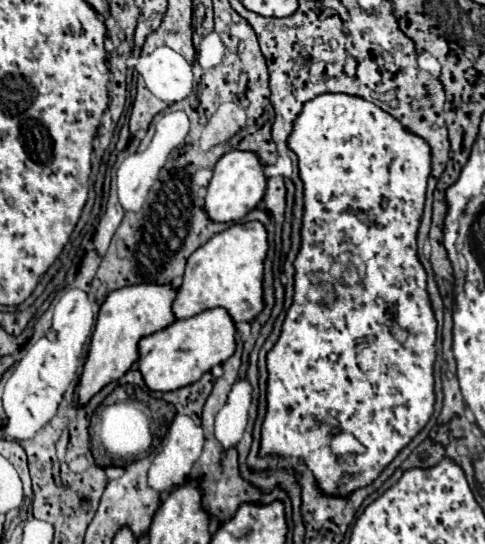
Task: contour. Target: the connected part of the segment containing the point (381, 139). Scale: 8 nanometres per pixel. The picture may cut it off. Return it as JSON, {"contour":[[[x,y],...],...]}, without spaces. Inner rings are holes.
{"contour":[[[320,94],[314,100],[306,102],[300,116],[294,122],[294,130],[288,138],[288,146],[298,156],[300,178],[304,182],[304,224],[302,224],[302,248],[296,256],[296,276],[294,276],[294,304],[286,314],[282,336],[268,352],[268,412],[262,426],[262,444],[260,456],[264,454],[280,454],[280,456],[298,456],[302,458],[314,472],[318,486],[326,494],[340,494],[348,496],[356,488],[372,484],[380,472],[394,460],[394,456],[426,426],[434,410],[434,340],[436,340],[436,320],[434,312],[428,302],[426,292],[426,272],[416,254],[416,232],[420,226],[420,216],[426,198],[426,180],[430,176],[430,146],[416,134],[410,134],[396,118],[388,112],[380,110],[376,104],[366,102],[358,96],[348,94]],[[396,306],[398,310],[398,324],[408,332],[406,342],[396,342],[388,330],[388,314],[386,310]],[[334,432],[350,432],[356,436],[362,446],[366,448],[360,456],[338,456],[332,452],[332,434]]]}

